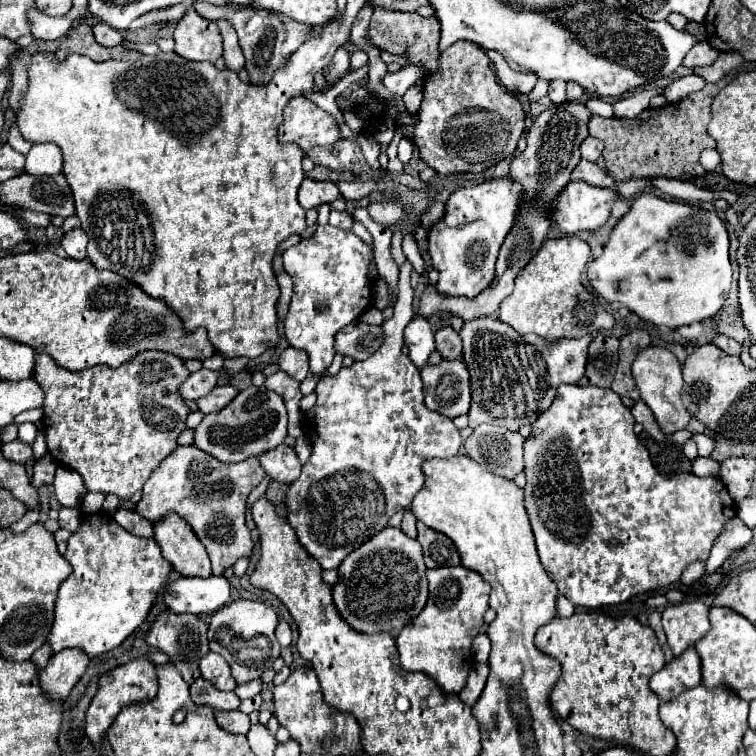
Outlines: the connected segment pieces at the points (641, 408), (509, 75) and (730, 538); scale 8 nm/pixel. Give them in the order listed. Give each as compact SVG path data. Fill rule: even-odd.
M641 400L635 402L635 406L631 408L631 414L635 416L637 422L643 424L645 432L649 432L657 442L663 442L663 440L665 440L665 434L661 432L661 428L659 428L659 424L657 424L657 420L655 420L651 408L649 408L645 402L641 402Z
M487 50L487 56L495 64L495 72L499 76L501 84L509 92L513 92L513 94L529 94L533 90L533 86L537 84L537 76L533 76L531 72L513 72L499 52Z
M737 516L733 517L729 524L725 524L725 532L721 532L721 536L715 540L711 556L705 560L705 574L713 574L735 548L743 548L751 540L753 530L749 530Z

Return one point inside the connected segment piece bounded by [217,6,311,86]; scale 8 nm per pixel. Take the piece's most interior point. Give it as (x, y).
(266, 37)

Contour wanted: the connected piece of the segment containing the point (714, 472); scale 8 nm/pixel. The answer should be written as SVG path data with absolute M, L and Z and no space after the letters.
M697 456L693 460L693 474L697 474L697 476L719 476L719 462L715 462L713 458Z

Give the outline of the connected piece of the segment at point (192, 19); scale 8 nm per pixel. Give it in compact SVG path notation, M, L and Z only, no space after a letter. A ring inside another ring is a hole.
M187 8L175 26L175 52L187 60L215 62L223 54L223 40L215 22Z

